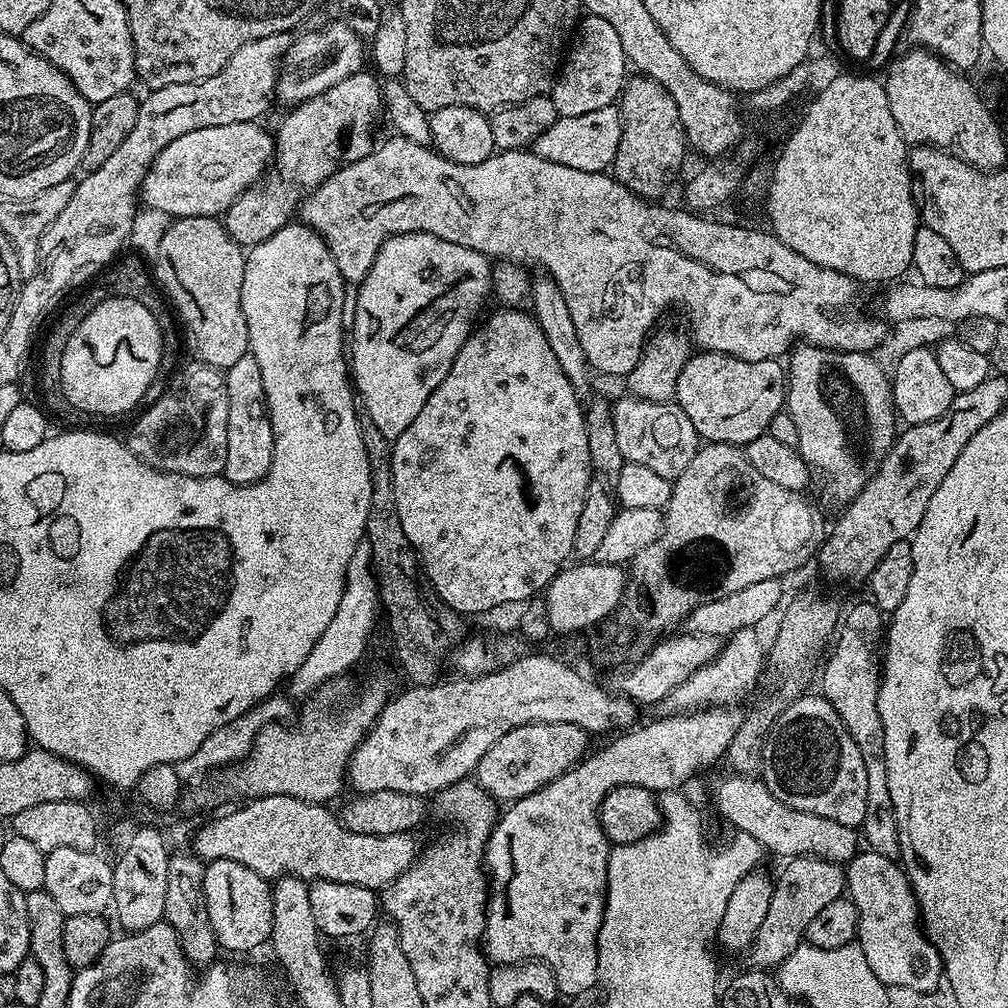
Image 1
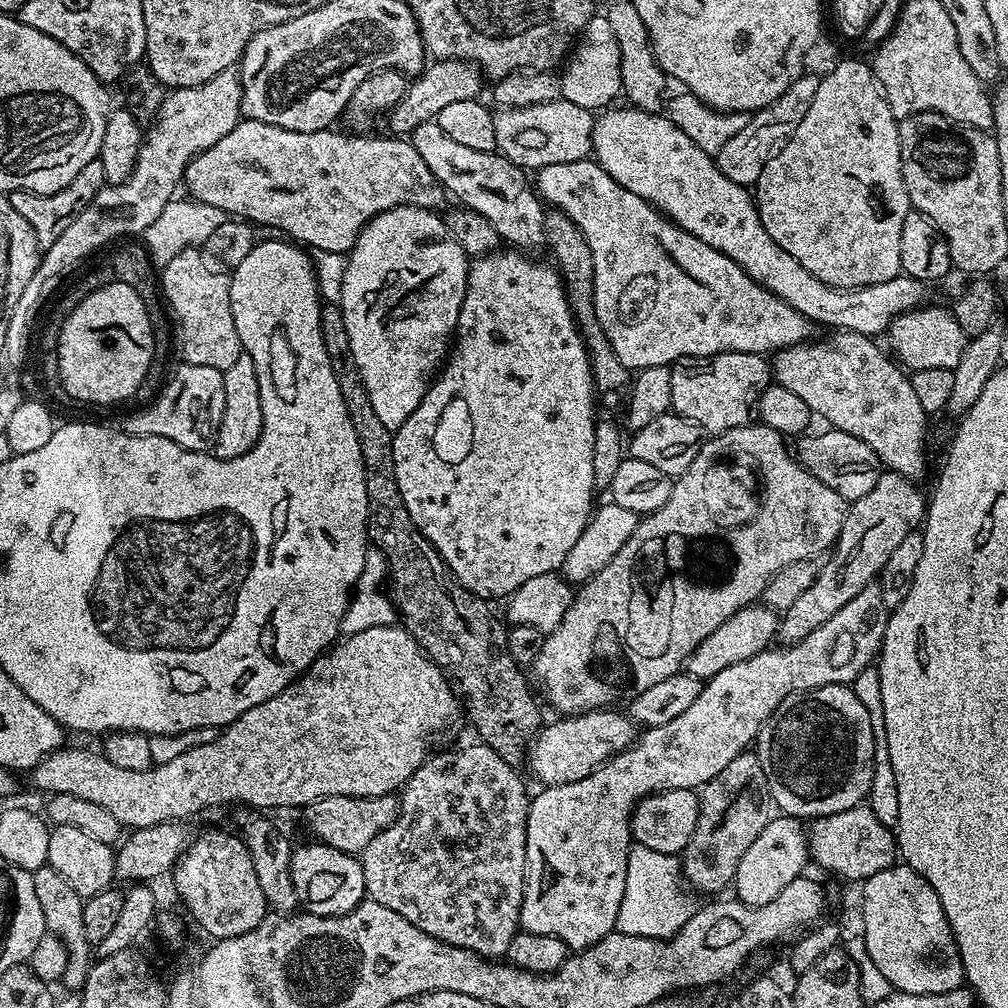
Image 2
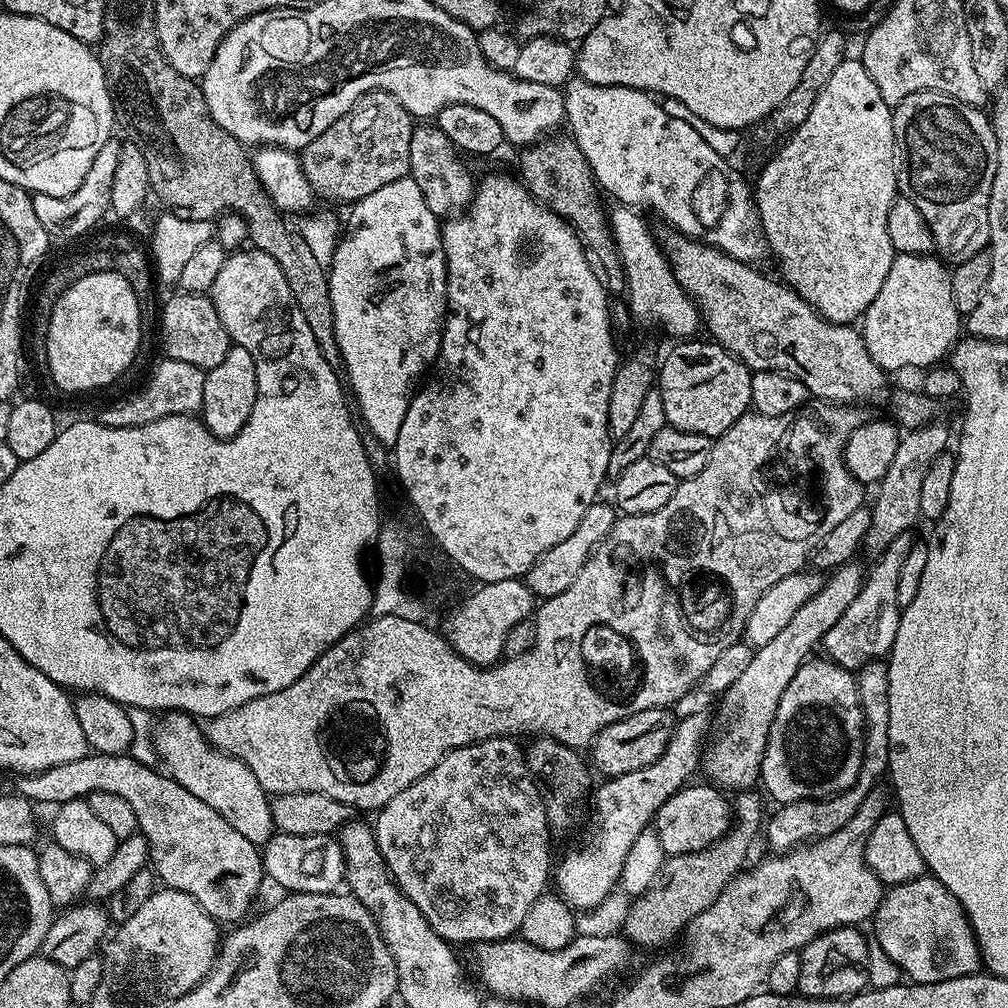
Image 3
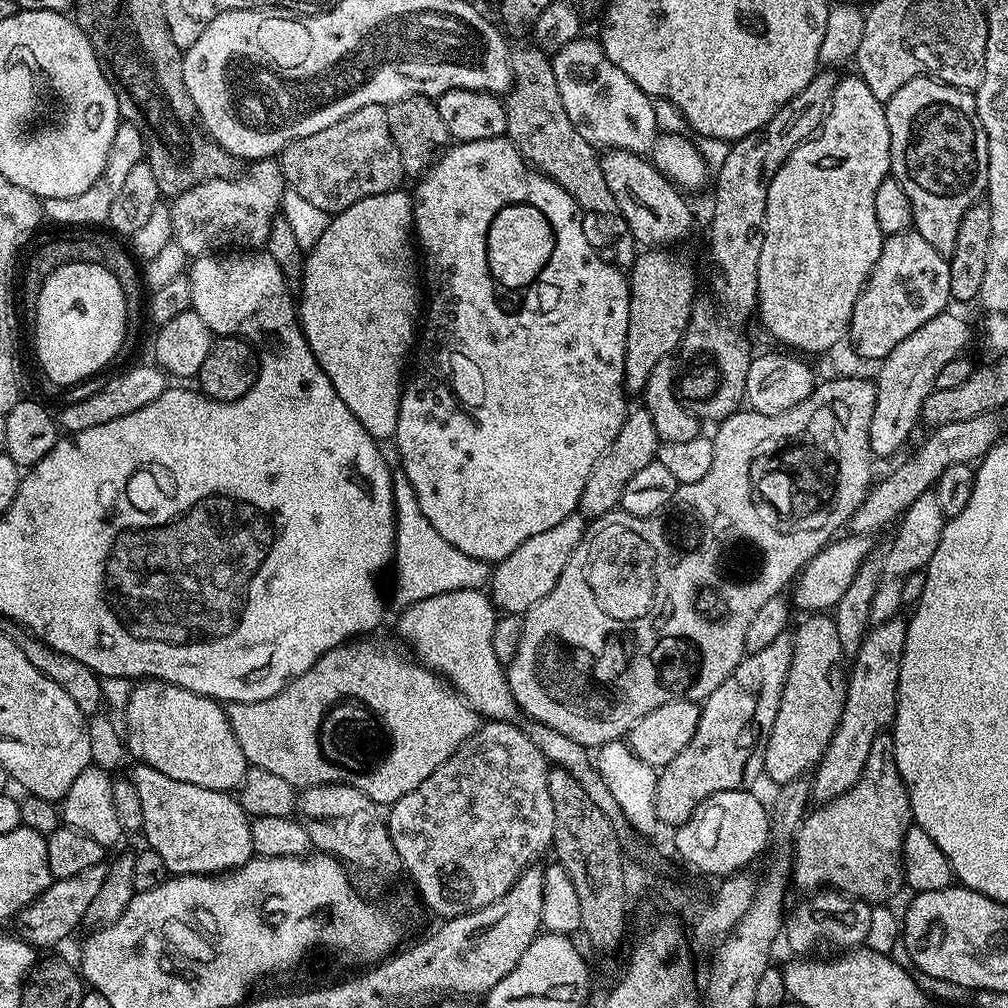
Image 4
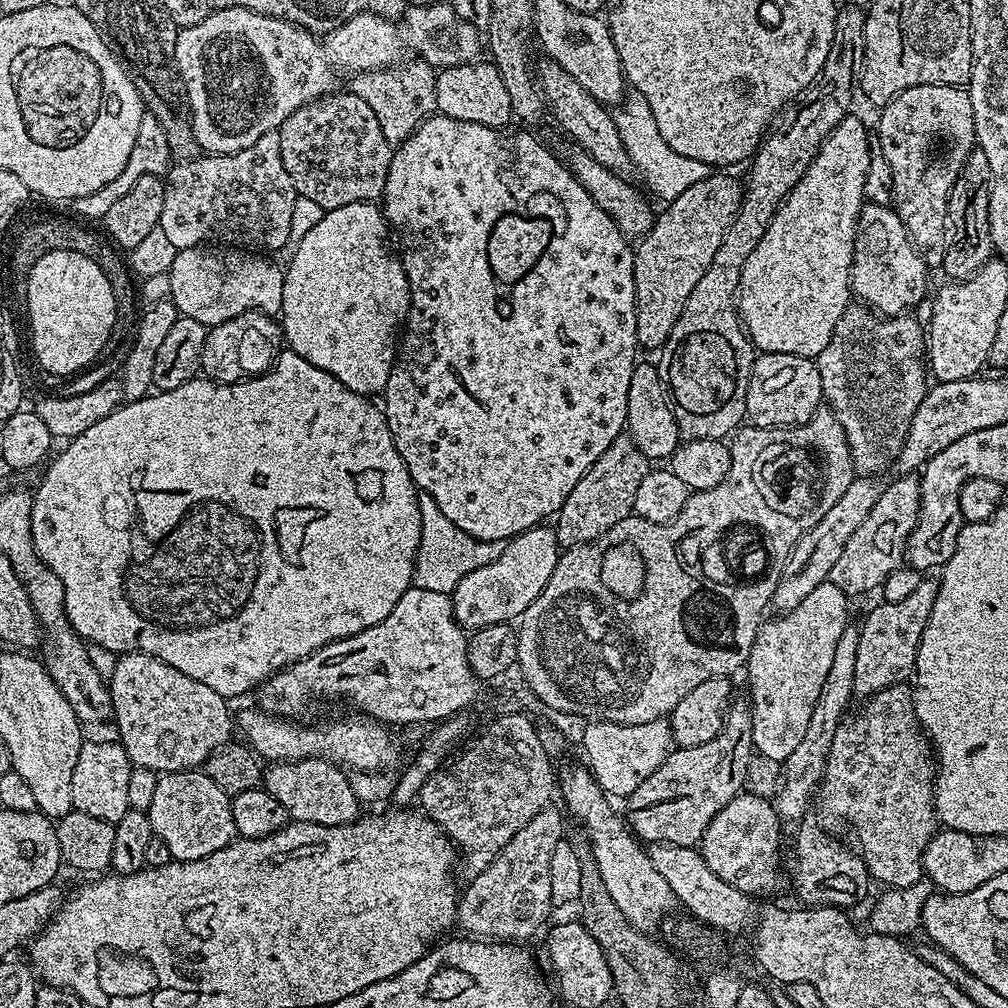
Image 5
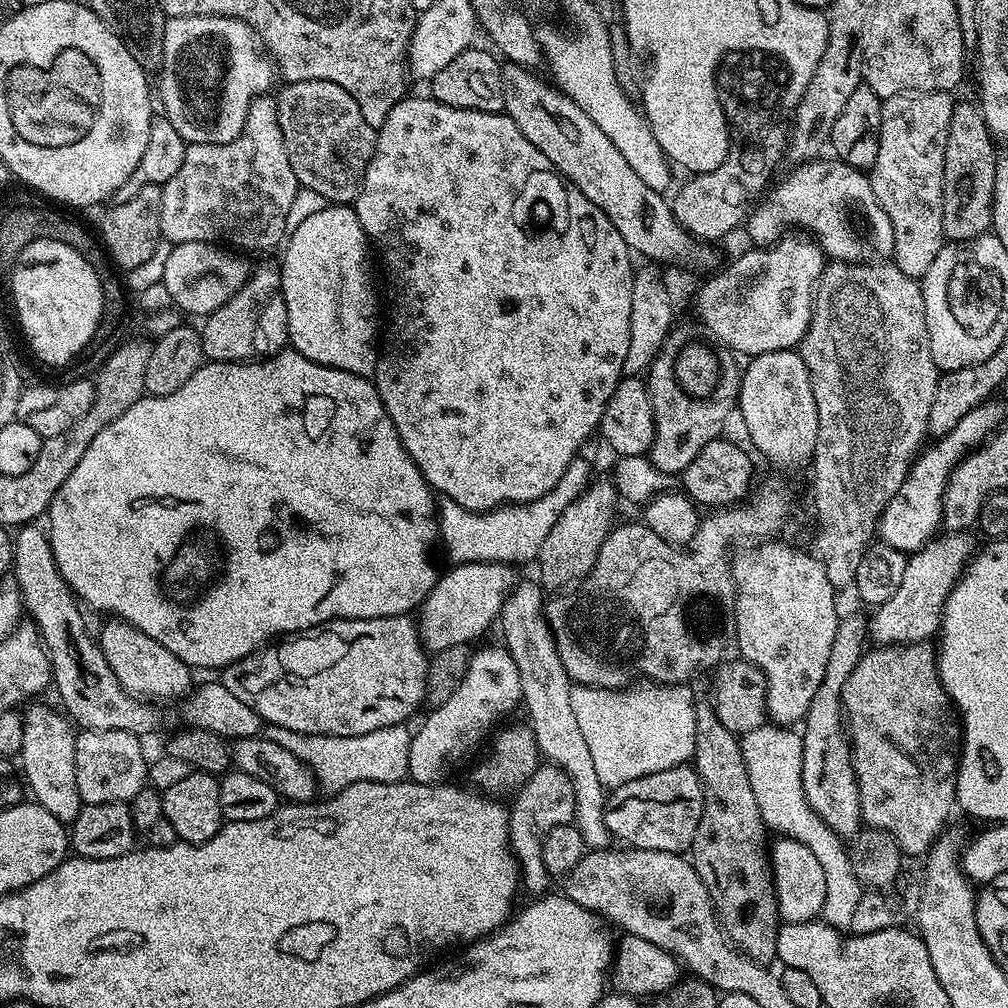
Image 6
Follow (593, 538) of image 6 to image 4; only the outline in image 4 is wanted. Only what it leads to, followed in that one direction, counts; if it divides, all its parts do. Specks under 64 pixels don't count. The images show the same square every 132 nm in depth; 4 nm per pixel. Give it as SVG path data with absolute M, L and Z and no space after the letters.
M636 406L629 411L628 416L622 422L622 430L610 442L610 446L598 458L594 470L590 470L590 478L586 478L586 486L582 490L582 498L578 509L579 515L585 518L604 516L606 513L620 508L622 490L626 490L626 482L650 466L657 459L661 441L658 432L654 430L654 421L643 406Z

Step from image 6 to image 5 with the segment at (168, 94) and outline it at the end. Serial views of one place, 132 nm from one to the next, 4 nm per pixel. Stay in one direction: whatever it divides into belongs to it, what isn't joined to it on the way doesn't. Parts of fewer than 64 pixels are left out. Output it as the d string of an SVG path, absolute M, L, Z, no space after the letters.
M448 2L409 7L399 23L386 16L376 16L373 12L363 12L347 20L341 28L327 33L323 37L324 44L316 40L319 40L317 33L298 28L282 18L258 14L255 8L218 10L194 26L179 29L176 33L176 68L188 95L194 138L201 149L208 154L223 154L254 146L262 134L279 130L286 118L290 118L290 114L303 104L335 93L338 88L336 72L359 74L393 67L405 59L407 48L413 48L419 59L439 70L473 63L479 57L476 55L480 52L480 44L482 48L482 36L476 25L462 19Z

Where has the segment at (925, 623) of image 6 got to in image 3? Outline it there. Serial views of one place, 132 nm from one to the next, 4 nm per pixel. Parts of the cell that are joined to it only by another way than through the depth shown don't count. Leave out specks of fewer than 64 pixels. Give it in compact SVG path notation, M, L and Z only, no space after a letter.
M883 659L873 660L859 669L856 676L858 698L864 711L864 757L862 770L858 774L856 784L836 796L825 796L819 800L799 800L789 804L779 805L776 813L769 815L766 820L766 836L773 853L787 852L799 848L813 840L821 840L834 830L842 830L854 814L858 814L858 806L866 802L869 794L877 789L880 779L885 779L888 771L888 755L890 754L890 738L888 723L890 722L890 686L888 685L888 666Z

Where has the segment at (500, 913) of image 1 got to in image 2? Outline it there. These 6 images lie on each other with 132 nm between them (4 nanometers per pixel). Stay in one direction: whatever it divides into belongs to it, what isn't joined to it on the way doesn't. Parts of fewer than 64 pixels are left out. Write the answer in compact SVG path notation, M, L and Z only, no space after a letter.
M879 583L867 584L862 590L862 594L858 594L852 601L846 602L846 606L842 606L842 610L838 610L838 614L834 614L834 618L830 618L830 622L822 622L822 626L818 626L818 630L806 634L806 638L802 638L802 642L779 646L780 648L769 646L764 651L754 654L754 658L746 658L746 662L734 662L734 666L726 666L726 670L718 670L718 674L711 676L701 687L698 699L682 714L678 714L678 718L670 718L670 722L666 722L666 726L654 726L647 729L632 747L616 756L611 756L609 760L595 768L586 778L569 784L541 787L539 789L541 792L537 796L535 793L531 797L528 805L528 817L526 818L526 878L524 879L524 897L520 907L520 928L530 934L546 934L558 938L569 950L592 948L602 938L606 938L610 933L617 931L618 910L622 906L622 894L626 894L628 849L633 847L634 844L632 839L632 811L635 810L636 803L645 800L653 792L682 790L683 788L699 790L703 788L706 782L710 782L710 778L714 778L714 774L722 774L722 770L726 770L726 766L730 766L730 762L734 762L734 758L738 758L738 754L746 751L749 745L760 735L760 727L771 718L776 707L790 694L814 690L818 686L830 686L831 684L851 685L852 681L858 678L858 674L862 674L862 670L870 667L873 661L879 657L889 615L890 609L886 606L886 602L882 602L882 590Z

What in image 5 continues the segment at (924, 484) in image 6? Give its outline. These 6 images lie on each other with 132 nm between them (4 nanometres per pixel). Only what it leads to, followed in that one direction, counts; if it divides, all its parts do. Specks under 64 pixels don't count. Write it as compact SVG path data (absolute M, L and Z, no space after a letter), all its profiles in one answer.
M900 474L893 484L883 485L874 510L866 514L862 526L850 534L850 542L842 550L838 562L830 570L827 583L838 586L849 598L860 596L863 592L872 592L887 582L893 571L905 563L908 539L918 522L920 509L920 478L916 474Z

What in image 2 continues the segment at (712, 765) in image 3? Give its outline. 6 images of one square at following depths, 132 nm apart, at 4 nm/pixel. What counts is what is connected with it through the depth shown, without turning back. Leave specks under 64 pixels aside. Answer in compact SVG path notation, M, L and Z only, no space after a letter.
M888 470L878 478L878 482L874 482L874 490L870 490L870 494L862 494L862 498L847 505L842 530L830 555L824 560L818 578L814 578L814 586L804 591L794 601L794 606L779 617L778 636L785 645L802 642L802 638L818 630L822 622L830 622L846 602L862 594L864 587L879 577L882 566L886 566L902 538L923 525L926 496L916 488L919 487L913 481Z

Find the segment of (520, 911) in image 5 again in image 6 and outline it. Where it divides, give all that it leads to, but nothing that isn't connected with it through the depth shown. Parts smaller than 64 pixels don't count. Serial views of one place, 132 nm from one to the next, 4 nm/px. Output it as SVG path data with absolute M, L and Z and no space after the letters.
M544 762L534 770L532 777L524 783L519 792L515 793L512 802L508 813L508 846L516 858L523 887L536 892L532 894L540 894L550 883L548 871L542 862L540 843L544 841L546 834L550 834L550 830L554 830L554 826L575 821L574 786L564 769L559 768L557 764Z

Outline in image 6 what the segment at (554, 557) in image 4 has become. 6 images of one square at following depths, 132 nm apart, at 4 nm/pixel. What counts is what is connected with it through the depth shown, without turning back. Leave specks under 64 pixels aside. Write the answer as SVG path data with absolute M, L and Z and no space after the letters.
M458 564L449 569L437 579L418 609L420 643L432 654L450 646L471 645L491 624L493 627L514 584L510 564Z

